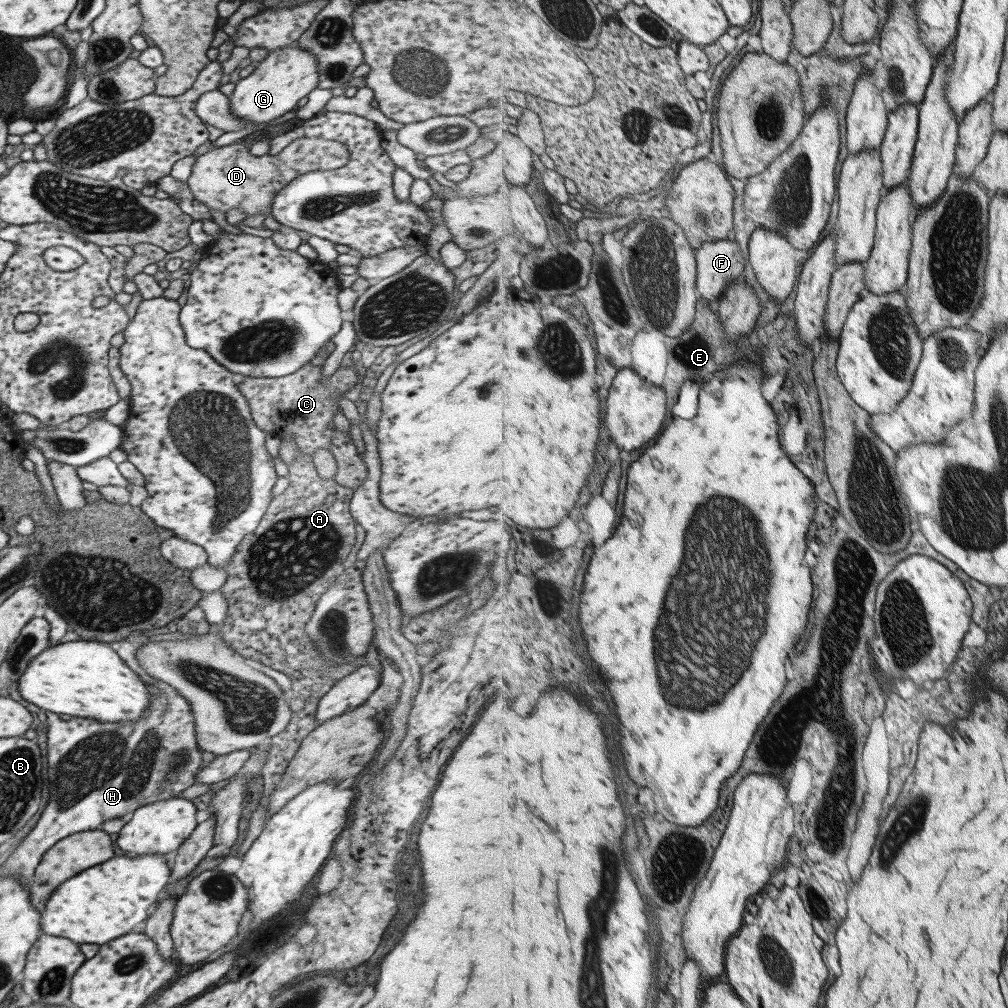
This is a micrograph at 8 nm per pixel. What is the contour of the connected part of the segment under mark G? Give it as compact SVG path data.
M294 43L272 51L260 60L250 75L239 79L228 96L229 108L244 121L265 127L267 124L290 116L299 101L309 94L318 83L318 68L314 54Z

